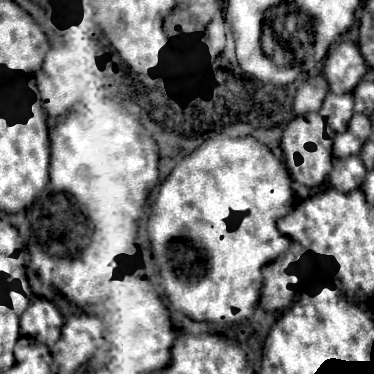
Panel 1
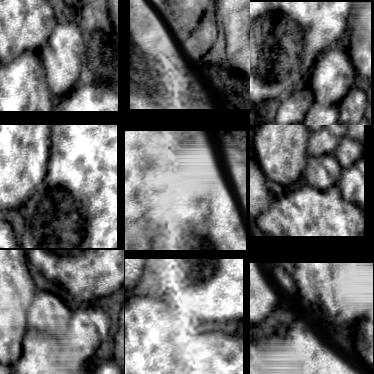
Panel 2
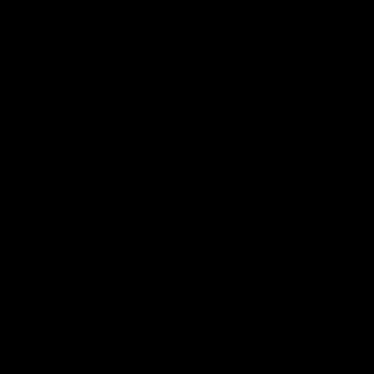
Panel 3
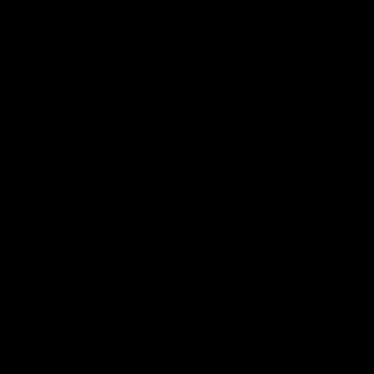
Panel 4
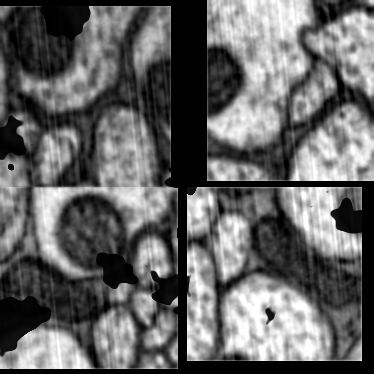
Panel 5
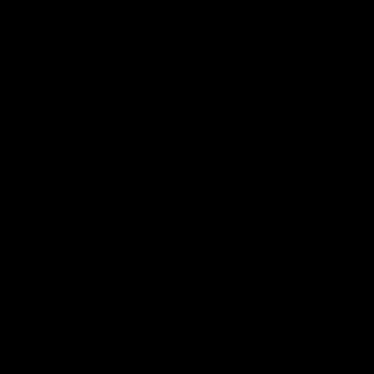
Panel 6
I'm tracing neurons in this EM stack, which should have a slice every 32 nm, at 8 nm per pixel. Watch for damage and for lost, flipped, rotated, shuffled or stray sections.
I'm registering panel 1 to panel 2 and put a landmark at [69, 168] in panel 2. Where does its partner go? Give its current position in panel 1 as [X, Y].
[71, 176]

